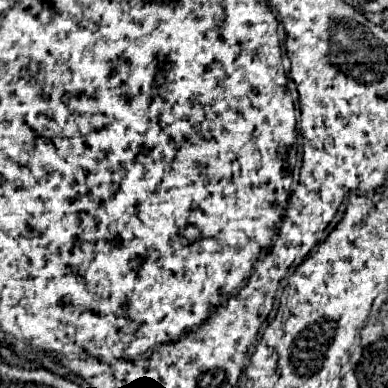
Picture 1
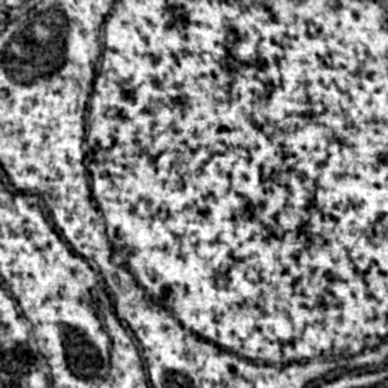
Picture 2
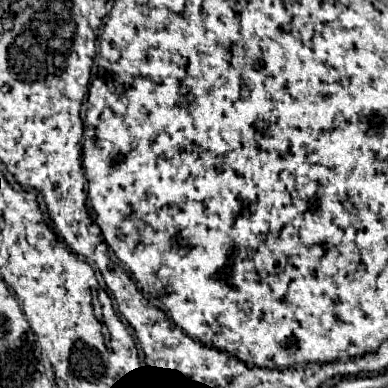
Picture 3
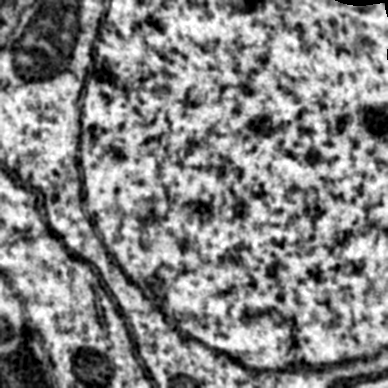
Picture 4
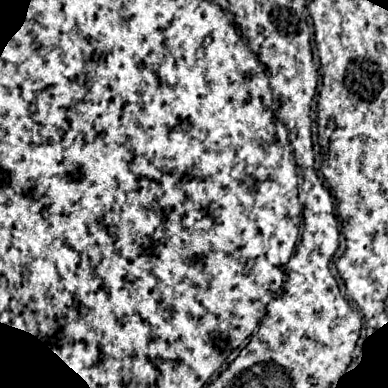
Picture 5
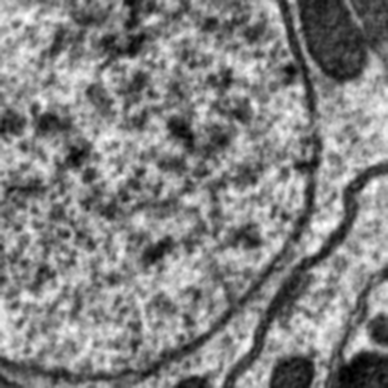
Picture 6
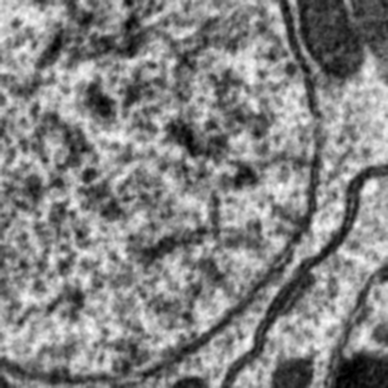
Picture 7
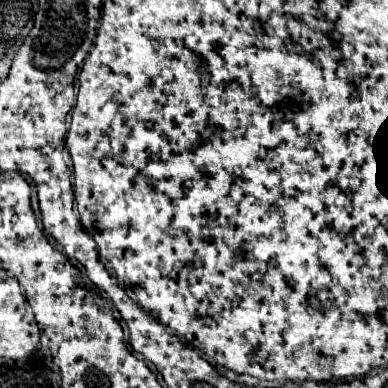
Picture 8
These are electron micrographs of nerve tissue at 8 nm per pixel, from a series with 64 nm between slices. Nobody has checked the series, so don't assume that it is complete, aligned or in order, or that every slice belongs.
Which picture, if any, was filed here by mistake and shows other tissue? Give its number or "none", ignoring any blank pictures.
none

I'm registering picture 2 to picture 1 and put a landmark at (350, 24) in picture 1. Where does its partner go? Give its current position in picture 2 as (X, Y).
(37, 24)

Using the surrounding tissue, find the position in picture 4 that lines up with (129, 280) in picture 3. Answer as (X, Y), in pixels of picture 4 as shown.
(129, 280)

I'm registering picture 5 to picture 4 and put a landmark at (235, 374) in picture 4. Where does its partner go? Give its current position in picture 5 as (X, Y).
(238, 15)

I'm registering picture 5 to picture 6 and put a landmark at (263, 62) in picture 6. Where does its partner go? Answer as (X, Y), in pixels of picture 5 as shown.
(197, 343)

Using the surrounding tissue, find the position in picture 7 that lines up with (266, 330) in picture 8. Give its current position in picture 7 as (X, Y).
(121, 330)

